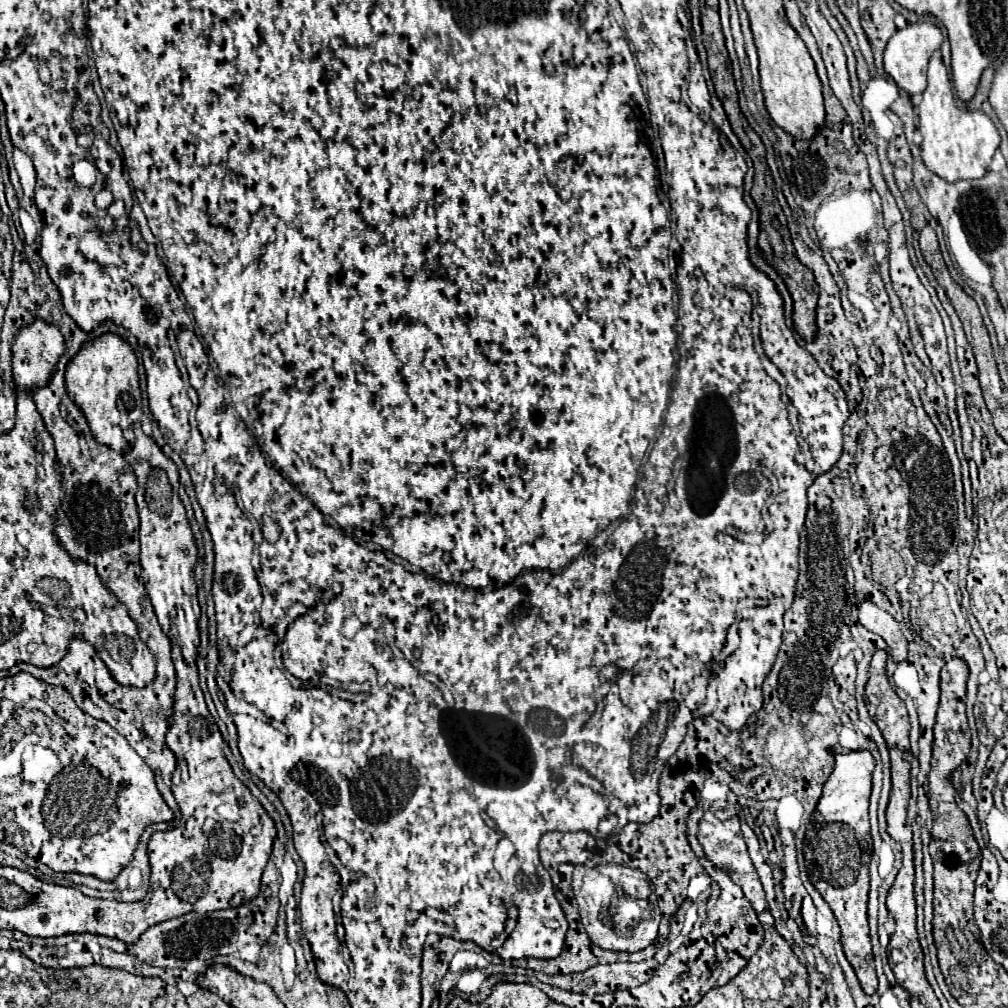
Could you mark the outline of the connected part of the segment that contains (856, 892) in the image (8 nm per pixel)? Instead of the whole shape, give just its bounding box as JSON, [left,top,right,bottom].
[804,750,878,994]

